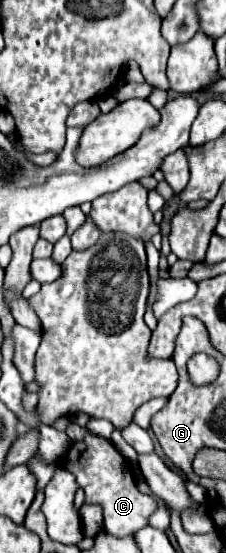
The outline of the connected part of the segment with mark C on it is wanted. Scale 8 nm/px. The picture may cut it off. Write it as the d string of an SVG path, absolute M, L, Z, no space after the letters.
M91 431L85 433L83 441L71 443L71 447L67 449L65 457L61 461L45 461L41 459L41 455L37 453L33 459L29 459L27 467L31 469L31 473L37 477L37 489L43 491L43 487L53 479L53 475L57 473L57 469L65 469L71 471L79 483L79 487L85 491L85 503L95 503L101 505L103 509L103 529L111 535L117 537L125 537L125 535L133 535L137 533L141 527L147 525L149 515L155 511L155 499L141 493L137 489L137 483L129 471L129 467L125 465L125 461L121 461L121 455L115 455L113 443L101 435L95 435Z

